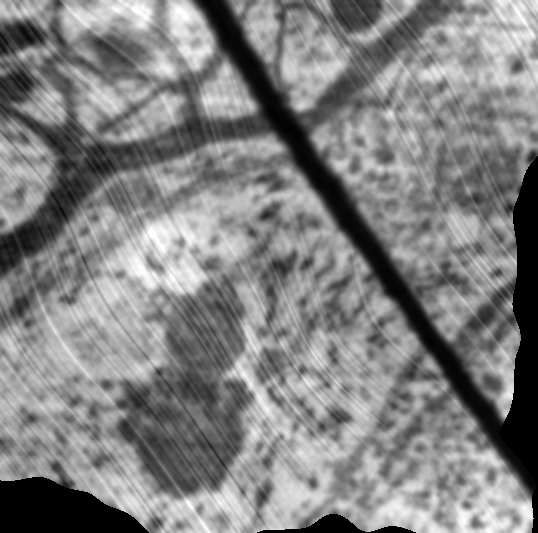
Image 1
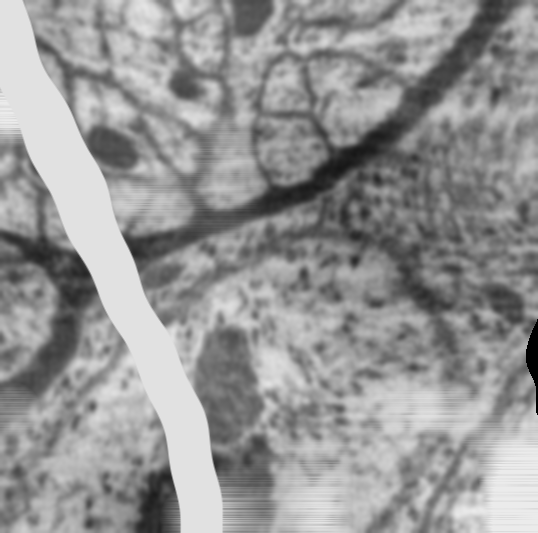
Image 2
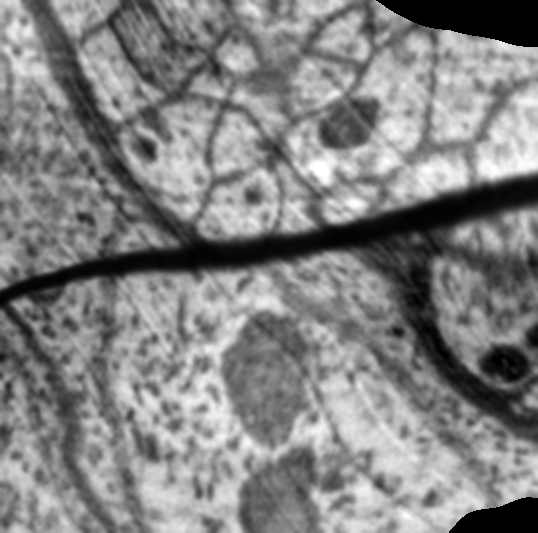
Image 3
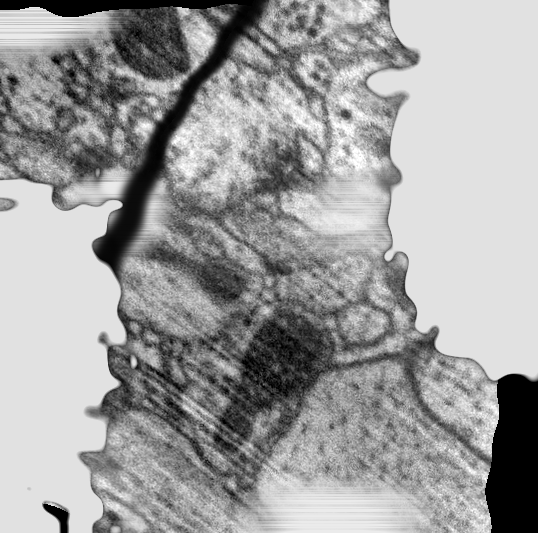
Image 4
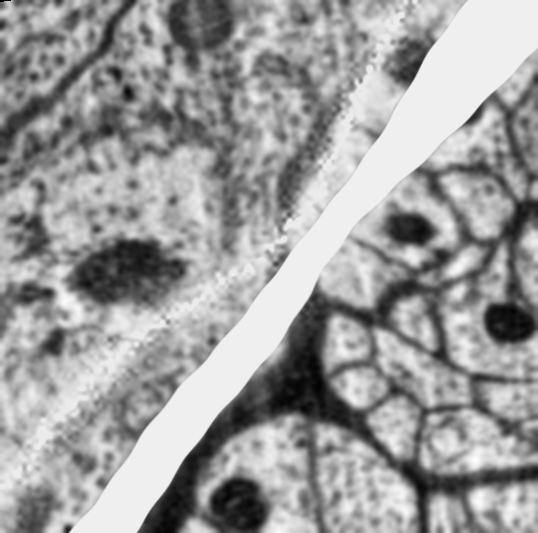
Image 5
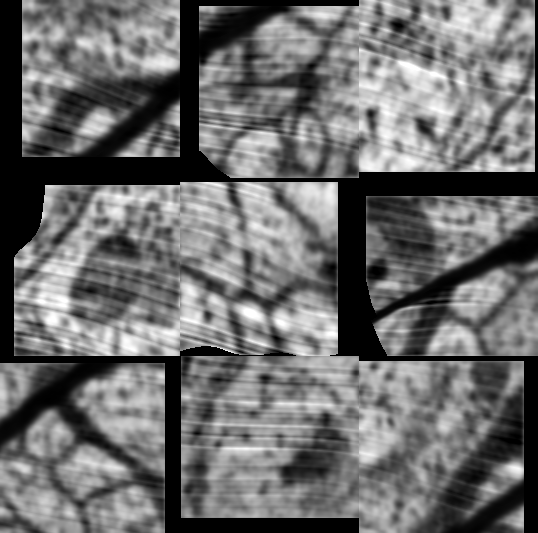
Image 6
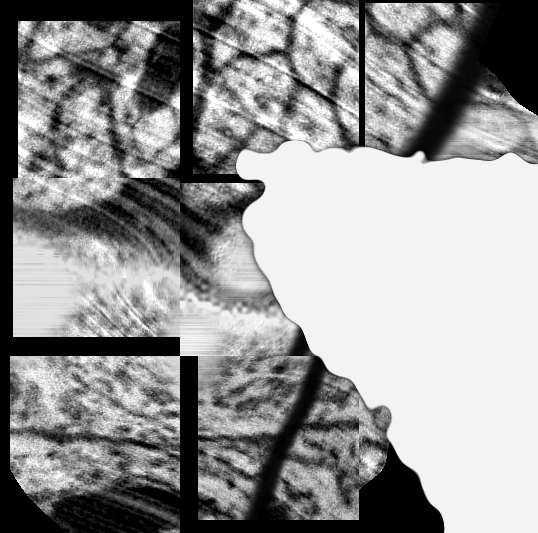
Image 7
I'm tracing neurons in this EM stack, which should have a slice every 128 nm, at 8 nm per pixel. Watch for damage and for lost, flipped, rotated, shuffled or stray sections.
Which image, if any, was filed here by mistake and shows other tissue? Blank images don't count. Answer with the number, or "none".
4

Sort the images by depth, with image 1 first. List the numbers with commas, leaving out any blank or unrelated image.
1, 2, 3, 5, 6, 7

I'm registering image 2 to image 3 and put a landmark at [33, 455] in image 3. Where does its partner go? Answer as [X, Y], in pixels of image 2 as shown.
[480, 468]

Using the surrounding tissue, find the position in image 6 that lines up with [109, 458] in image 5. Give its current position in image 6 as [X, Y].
[493, 418]

